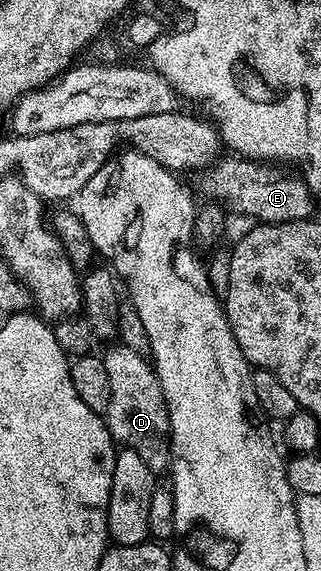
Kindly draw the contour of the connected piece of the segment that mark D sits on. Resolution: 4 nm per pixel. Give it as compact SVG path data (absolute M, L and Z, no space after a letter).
M123 345L112 346L116 347L102 355L110 380L110 409L106 416L108 432L121 448L138 453L152 471L167 472L170 467L168 406L162 397L156 368L141 352Z

